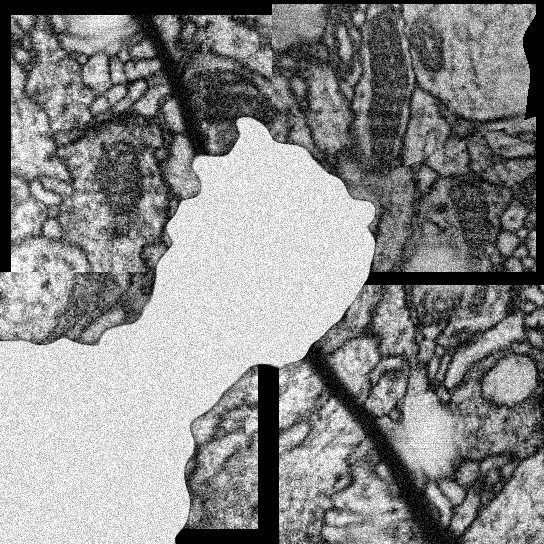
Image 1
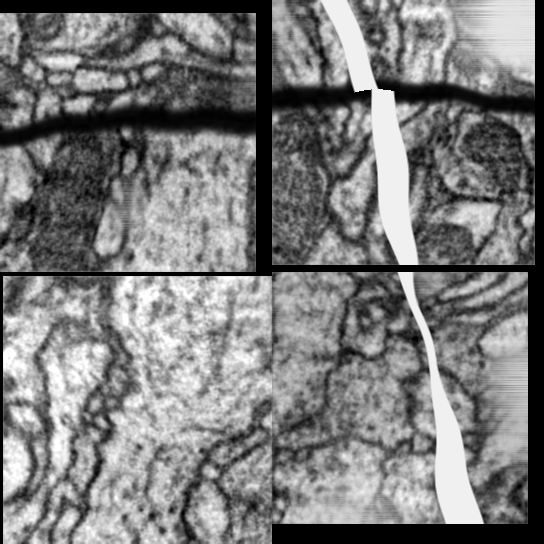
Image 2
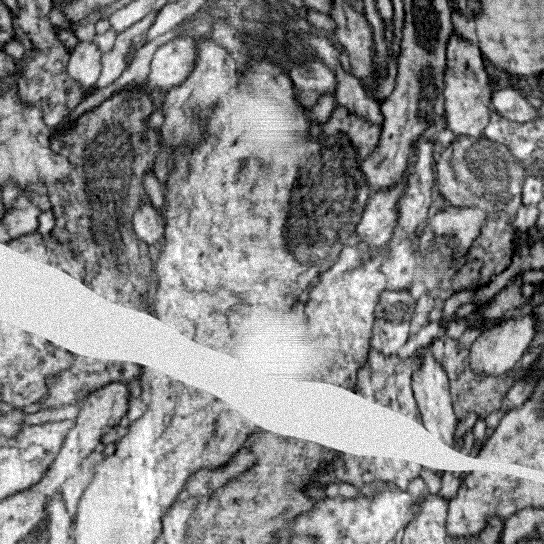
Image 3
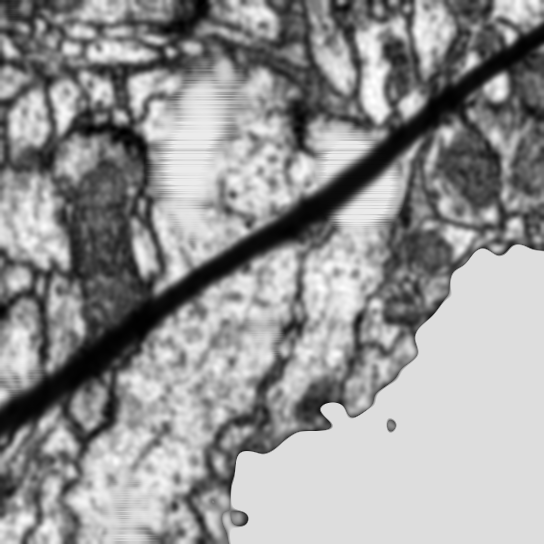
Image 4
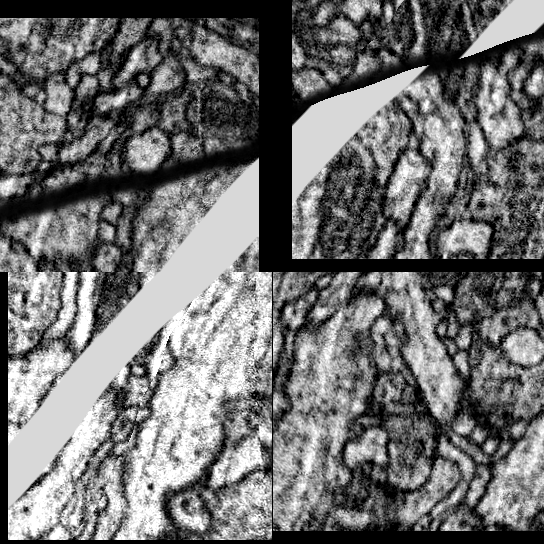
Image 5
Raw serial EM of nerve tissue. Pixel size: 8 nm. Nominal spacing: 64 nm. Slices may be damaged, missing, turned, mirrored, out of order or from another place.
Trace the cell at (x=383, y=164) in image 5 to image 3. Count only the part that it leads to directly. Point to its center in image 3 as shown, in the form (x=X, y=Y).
(x=364, y=135)

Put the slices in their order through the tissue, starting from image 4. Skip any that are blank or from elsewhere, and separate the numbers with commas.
4, 2, 3, 1, 5

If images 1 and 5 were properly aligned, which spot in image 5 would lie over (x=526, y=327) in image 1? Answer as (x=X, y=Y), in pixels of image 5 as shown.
(x=538, y=297)

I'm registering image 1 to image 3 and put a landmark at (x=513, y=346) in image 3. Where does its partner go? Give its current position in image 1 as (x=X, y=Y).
(x=522, y=378)

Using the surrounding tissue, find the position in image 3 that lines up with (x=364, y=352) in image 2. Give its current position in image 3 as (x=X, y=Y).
(x=390, y=347)

